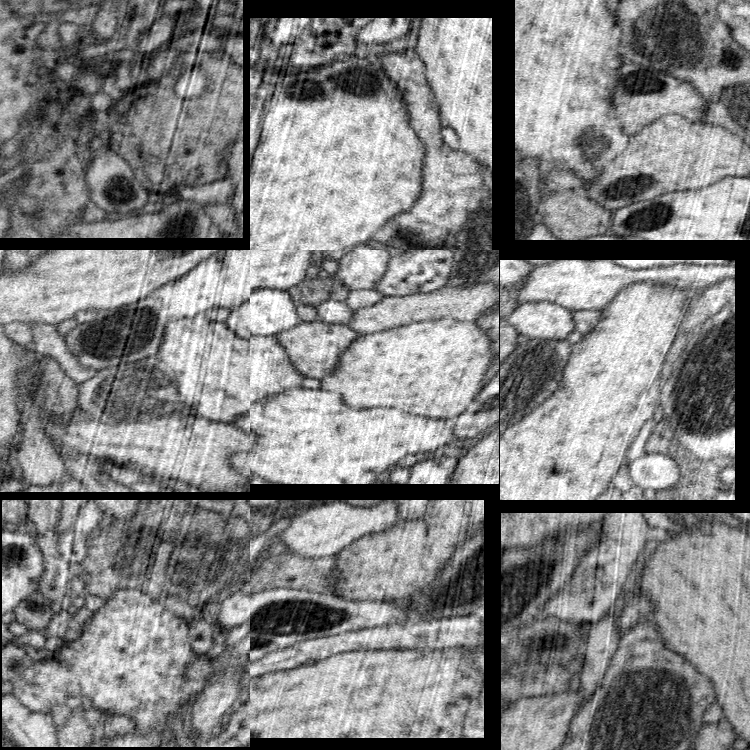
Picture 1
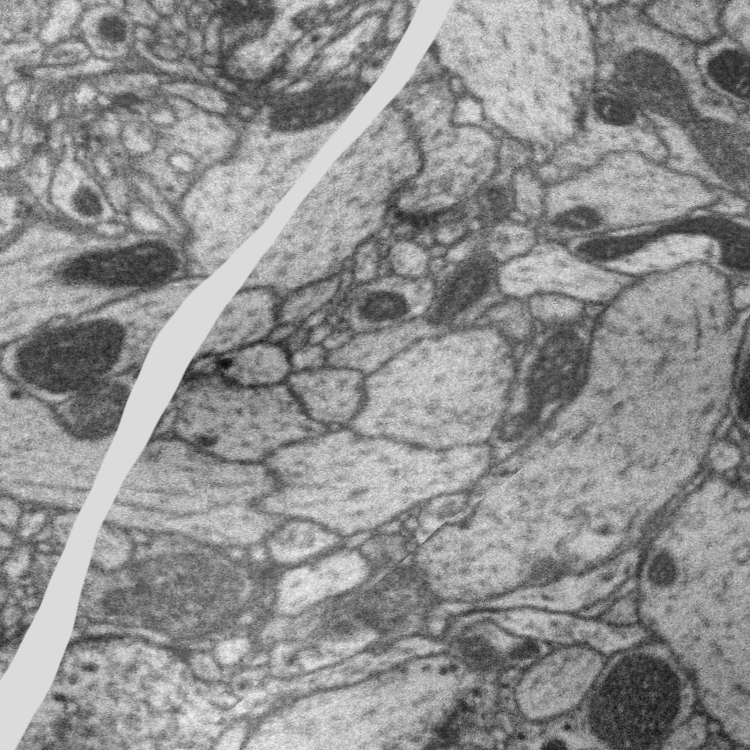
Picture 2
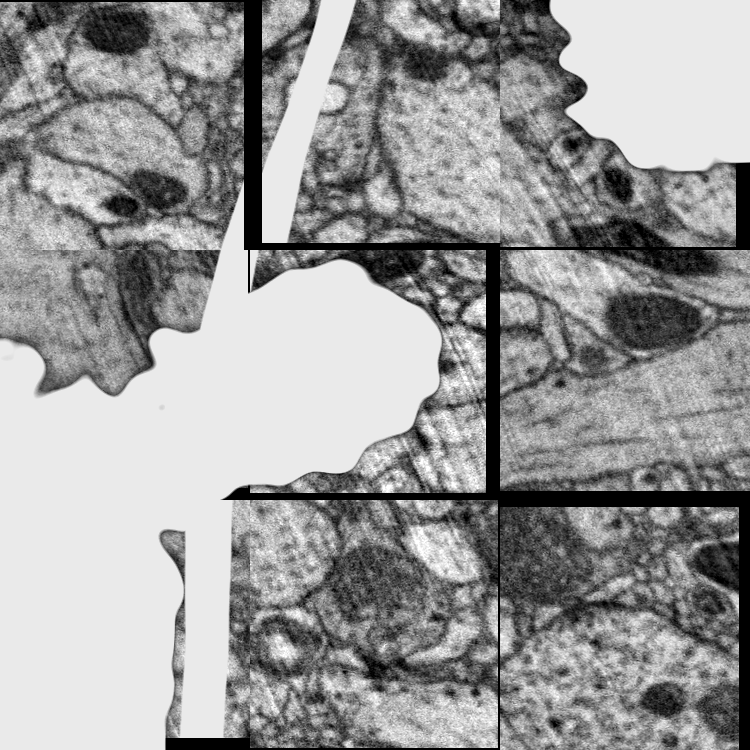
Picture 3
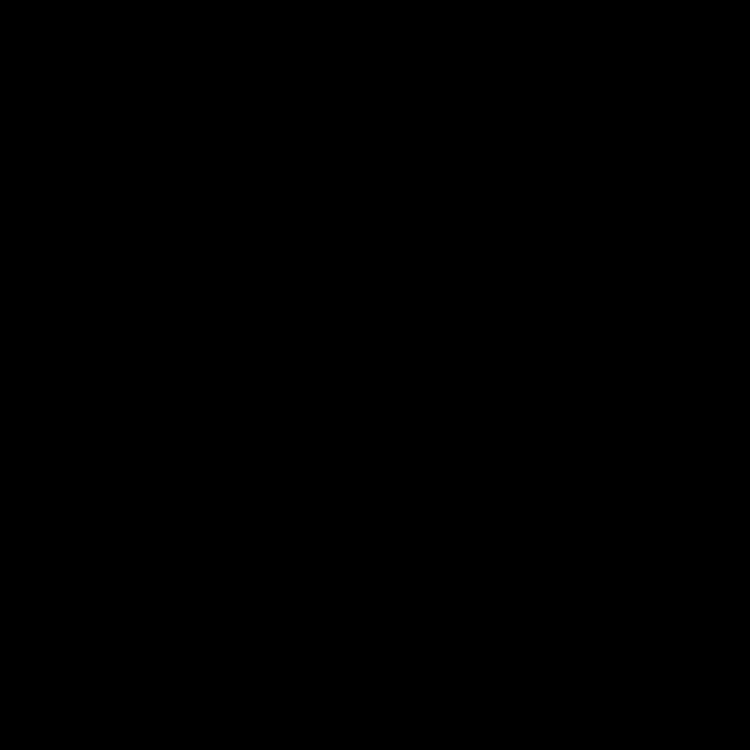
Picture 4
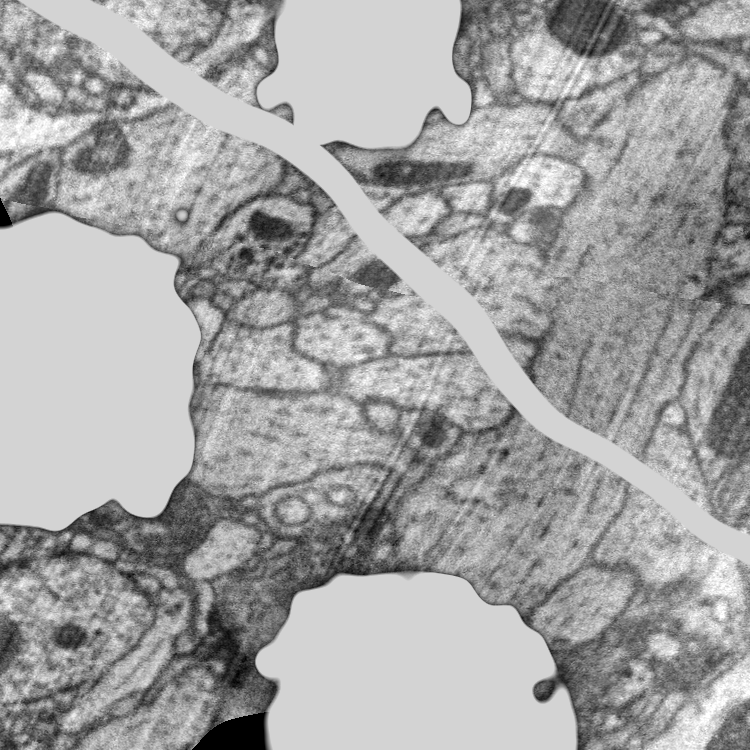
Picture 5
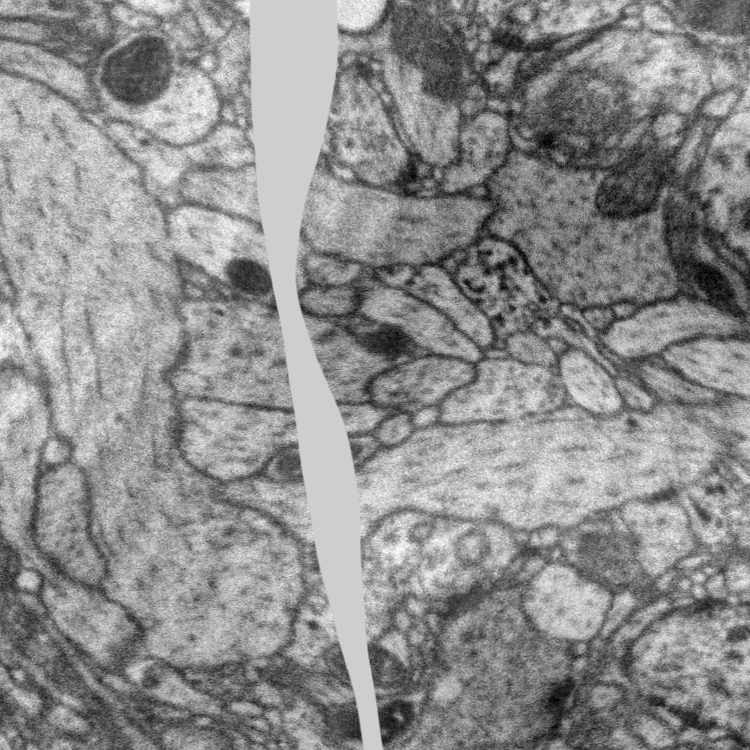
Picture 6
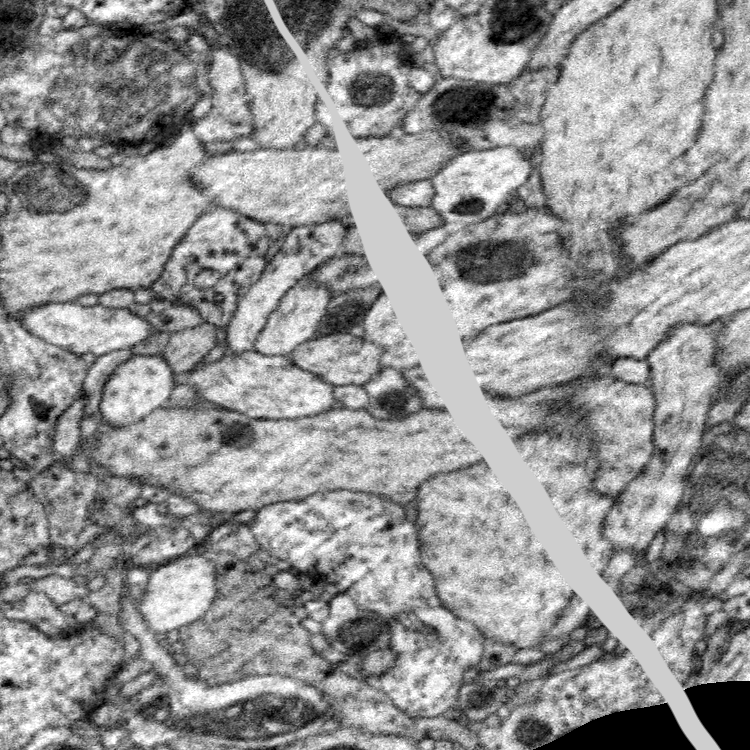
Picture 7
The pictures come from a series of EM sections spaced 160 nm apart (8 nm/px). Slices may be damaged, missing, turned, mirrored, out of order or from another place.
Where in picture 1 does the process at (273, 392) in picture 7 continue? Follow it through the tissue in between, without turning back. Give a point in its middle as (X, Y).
(221, 375)

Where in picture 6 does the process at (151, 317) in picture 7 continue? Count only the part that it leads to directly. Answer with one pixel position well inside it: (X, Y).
(557, 328)

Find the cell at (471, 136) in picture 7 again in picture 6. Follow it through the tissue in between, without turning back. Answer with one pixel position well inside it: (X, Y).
(160, 164)

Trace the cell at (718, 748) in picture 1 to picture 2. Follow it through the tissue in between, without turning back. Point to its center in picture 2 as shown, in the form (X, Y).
(691, 736)

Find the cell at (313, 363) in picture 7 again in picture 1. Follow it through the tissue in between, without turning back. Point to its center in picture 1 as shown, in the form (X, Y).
(314, 348)

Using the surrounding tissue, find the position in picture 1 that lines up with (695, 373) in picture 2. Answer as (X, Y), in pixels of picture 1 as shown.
(625, 387)

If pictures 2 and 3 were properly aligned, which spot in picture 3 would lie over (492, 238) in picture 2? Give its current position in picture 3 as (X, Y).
(200, 209)

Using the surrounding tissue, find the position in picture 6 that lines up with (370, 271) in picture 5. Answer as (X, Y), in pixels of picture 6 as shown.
(381, 328)

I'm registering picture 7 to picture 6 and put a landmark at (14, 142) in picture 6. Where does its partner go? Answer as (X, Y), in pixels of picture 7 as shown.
(662, 73)

